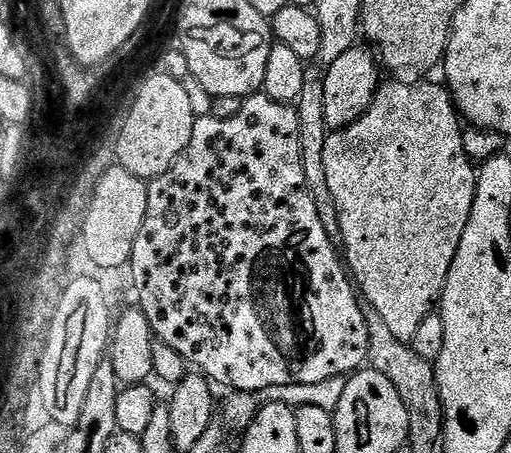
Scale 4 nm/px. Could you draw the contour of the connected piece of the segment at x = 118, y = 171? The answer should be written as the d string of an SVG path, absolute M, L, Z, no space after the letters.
M121 164L111 166L99 180L95 189L91 207L87 210L86 223L83 225L80 240L85 243L85 253L93 265L101 269L125 269L131 259L131 251L135 247L135 239L139 236L139 227L143 227L143 219L147 219L147 195L149 186L142 177L131 175Z

